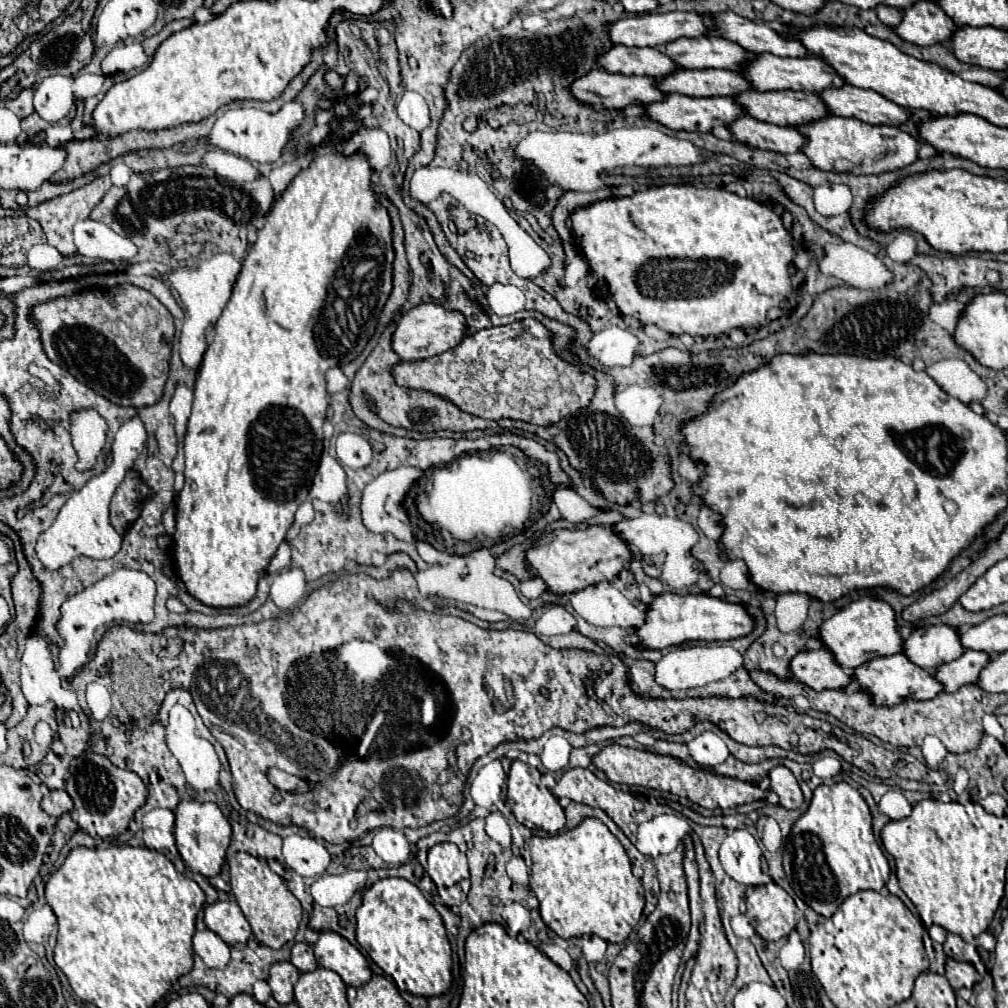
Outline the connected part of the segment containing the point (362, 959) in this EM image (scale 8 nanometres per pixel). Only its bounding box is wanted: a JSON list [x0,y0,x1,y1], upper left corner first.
[314,932,372,986]

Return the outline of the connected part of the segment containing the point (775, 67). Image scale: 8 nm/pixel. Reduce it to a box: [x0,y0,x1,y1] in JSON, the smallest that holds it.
[742,54,846,94]

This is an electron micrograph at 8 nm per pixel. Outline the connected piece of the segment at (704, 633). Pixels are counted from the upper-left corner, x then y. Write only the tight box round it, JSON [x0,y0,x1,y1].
[638,592,754,648]

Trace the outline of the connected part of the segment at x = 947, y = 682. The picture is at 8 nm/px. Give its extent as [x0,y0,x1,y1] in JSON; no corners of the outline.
[936,650,990,692]

